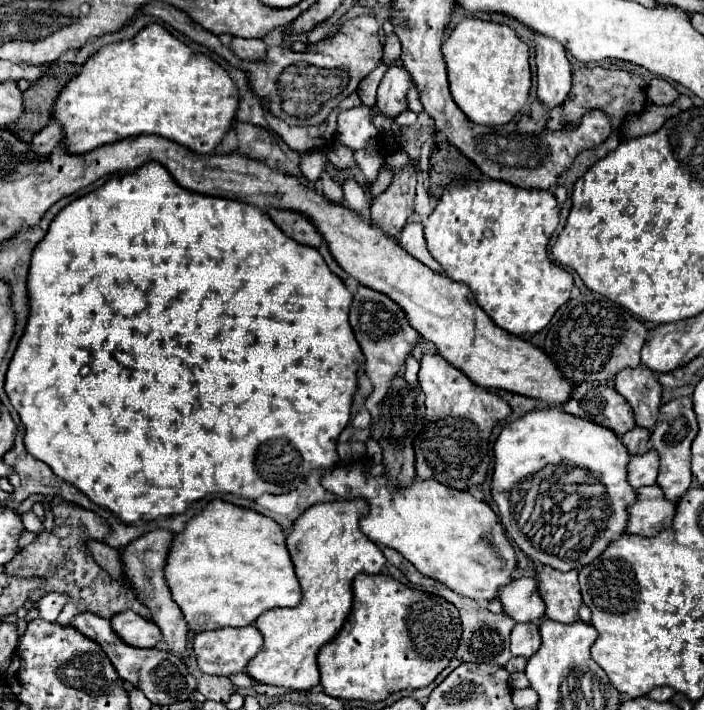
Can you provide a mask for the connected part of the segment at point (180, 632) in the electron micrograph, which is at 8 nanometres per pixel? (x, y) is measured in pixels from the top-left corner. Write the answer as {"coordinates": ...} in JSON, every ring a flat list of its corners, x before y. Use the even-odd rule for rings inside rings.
{"coordinates":[[151,530,143,534,139,540,133,540,123,552,123,572,127,576,129,586,135,590,137,598,149,606,153,614,153,622,161,628,163,648,177,654,183,660,183,664,187,664,189,662,187,624,185,624,185,618,181,616,181,608,177,608,177,604,173,602,169,594,169,586,165,582,165,564,167,564,169,548,173,544,173,536,175,534,169,530]]}

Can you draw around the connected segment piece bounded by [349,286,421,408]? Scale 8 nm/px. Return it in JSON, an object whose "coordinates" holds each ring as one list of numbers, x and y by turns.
{"coordinates":[[361,286,359,292,353,296,349,320,355,332,355,338,367,358,365,376,373,384,373,394,367,398,367,408,371,408,371,406,377,406,383,400,383,396,389,392,391,380,399,374,399,368,411,356,411,350,419,344,421,334,409,324,405,312,401,310,397,302,393,302,389,296,383,296,381,292,367,286]]}

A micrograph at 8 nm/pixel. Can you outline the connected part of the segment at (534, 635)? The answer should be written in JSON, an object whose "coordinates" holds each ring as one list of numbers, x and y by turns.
{"coordinates":[[515,624,513,632,511,632,511,652,513,656,523,656,523,658,531,658,541,644,541,636,539,636,539,628,535,624]]}

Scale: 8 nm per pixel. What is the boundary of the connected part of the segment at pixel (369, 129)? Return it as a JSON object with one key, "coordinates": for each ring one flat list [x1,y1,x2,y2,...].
{"coordinates":[[355,106,339,114,337,140,349,146,351,150,361,150,371,146,377,138,377,128,371,122,375,112,377,110,371,106]]}

